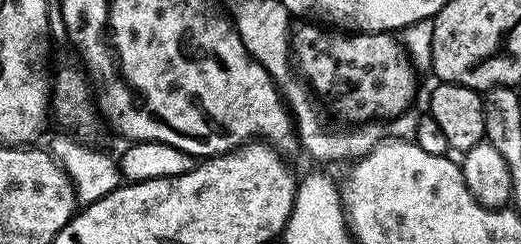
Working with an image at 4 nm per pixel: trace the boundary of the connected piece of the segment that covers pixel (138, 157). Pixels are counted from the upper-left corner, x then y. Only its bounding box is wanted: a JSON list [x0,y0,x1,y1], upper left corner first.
[50,133,198,205]

